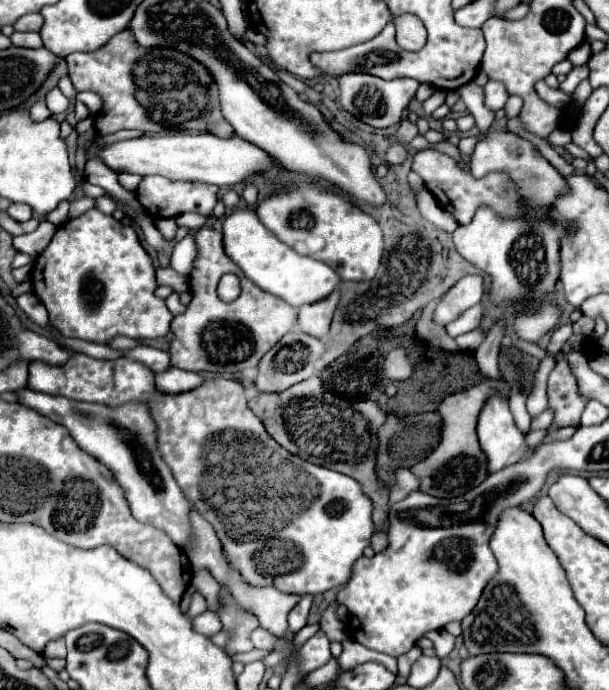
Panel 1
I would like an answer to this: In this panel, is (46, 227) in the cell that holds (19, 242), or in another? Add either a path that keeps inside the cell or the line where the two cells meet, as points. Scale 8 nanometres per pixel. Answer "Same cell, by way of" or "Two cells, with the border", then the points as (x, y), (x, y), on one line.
Same cell, by way of (22, 242)

